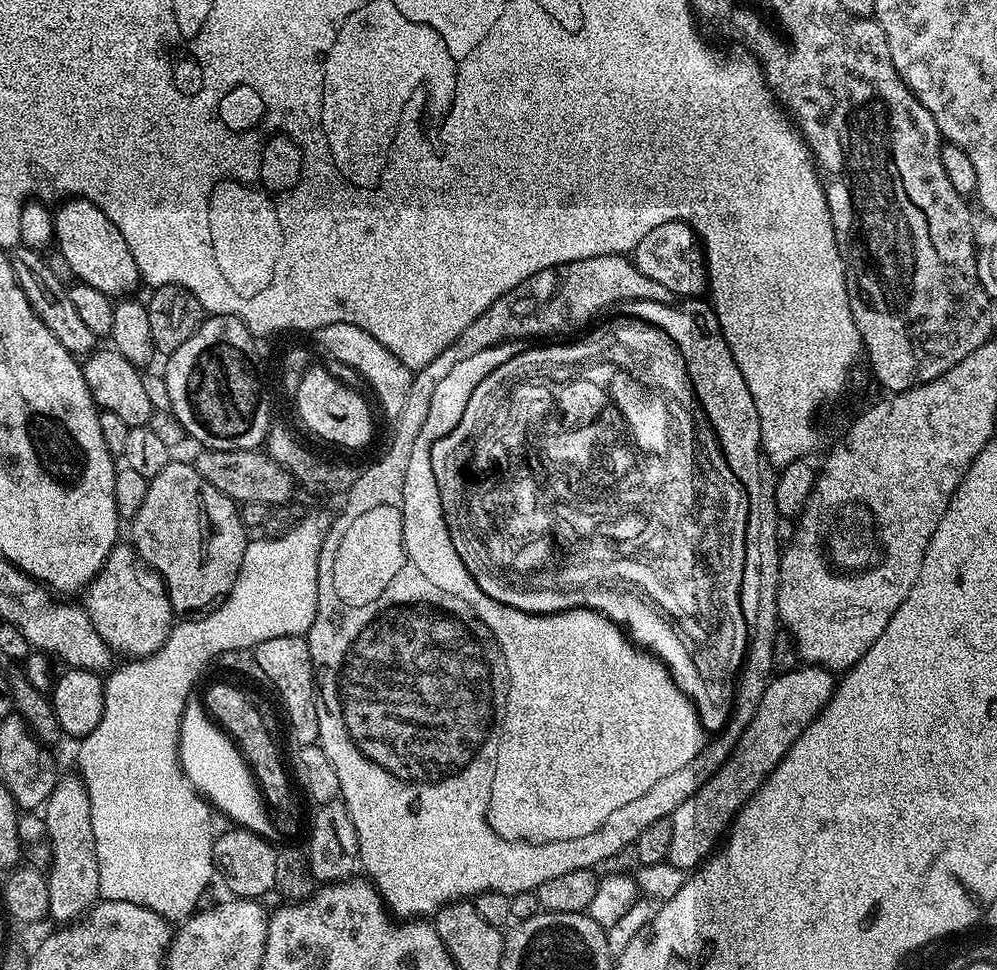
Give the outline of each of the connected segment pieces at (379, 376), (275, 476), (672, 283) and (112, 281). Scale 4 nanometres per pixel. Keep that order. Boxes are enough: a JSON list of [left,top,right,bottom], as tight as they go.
[[314,322,413,420],[194,448,294,506],[634,220,708,298],[54,200,141,298]]

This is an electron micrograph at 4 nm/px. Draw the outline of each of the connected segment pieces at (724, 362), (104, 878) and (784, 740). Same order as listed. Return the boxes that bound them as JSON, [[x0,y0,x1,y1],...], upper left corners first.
[[626,300,760,452],[79,508,334,922],[667,666,833,870]]

